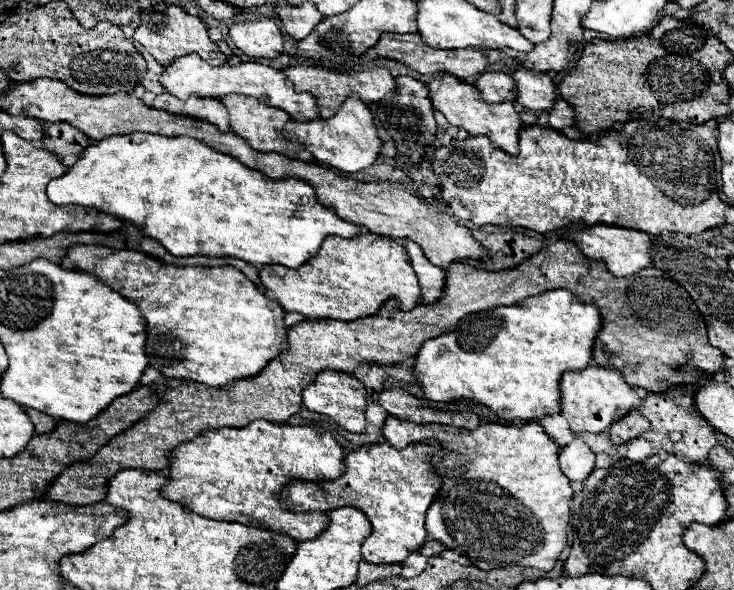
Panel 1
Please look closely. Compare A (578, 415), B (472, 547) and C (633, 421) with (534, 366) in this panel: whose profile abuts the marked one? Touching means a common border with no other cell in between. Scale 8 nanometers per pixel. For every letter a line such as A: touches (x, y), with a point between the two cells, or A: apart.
A: touches (559, 381)
B: touches (508, 422)
C: apart

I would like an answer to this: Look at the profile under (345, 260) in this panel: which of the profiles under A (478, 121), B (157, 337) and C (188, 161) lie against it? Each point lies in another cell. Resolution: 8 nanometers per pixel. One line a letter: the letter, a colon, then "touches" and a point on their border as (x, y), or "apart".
A: apart
B: touches (272, 299)
C: touches (312, 256)

